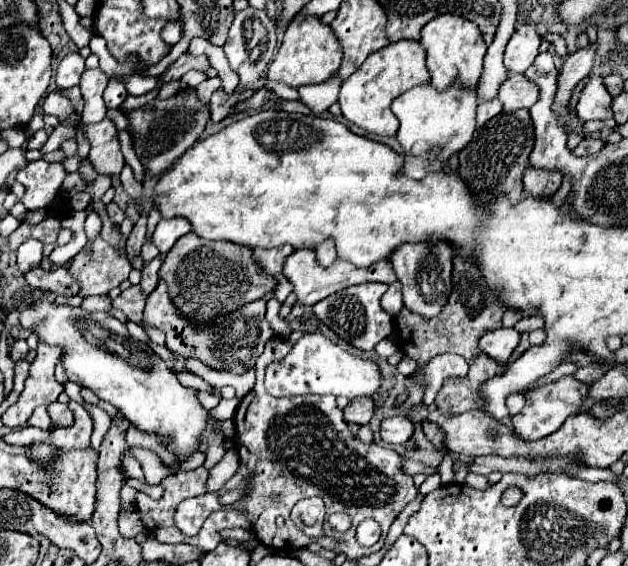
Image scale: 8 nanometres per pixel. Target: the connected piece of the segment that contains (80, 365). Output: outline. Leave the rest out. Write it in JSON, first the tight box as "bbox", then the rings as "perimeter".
{"bbox":[19,296,225,470],"perimeter":[[[43,296],[39,302],[35,302],[31,308],[23,310],[19,316],[19,322],[27,330],[35,330],[39,334],[41,342],[47,344],[59,344],[63,348],[63,366],[69,376],[69,380],[77,382],[79,386],[85,386],[93,390],[101,400],[111,402],[117,406],[125,418],[129,418],[135,426],[139,426],[145,432],[157,434],[163,440],[167,440],[173,448],[175,454],[181,460],[189,460],[191,454],[201,452],[201,446],[205,446],[205,462],[203,467],[211,470],[223,456],[225,456],[225,436],[219,430],[221,420],[215,420],[209,416],[209,410],[205,410],[197,398],[199,390],[187,388],[177,380],[177,374],[167,366],[165,360],[161,360],[147,344],[133,340],[125,328],[123,322],[117,318],[105,314],[105,312],[85,312],[81,308],[71,308],[71,306],[57,306],[53,304],[51,296]]]}

